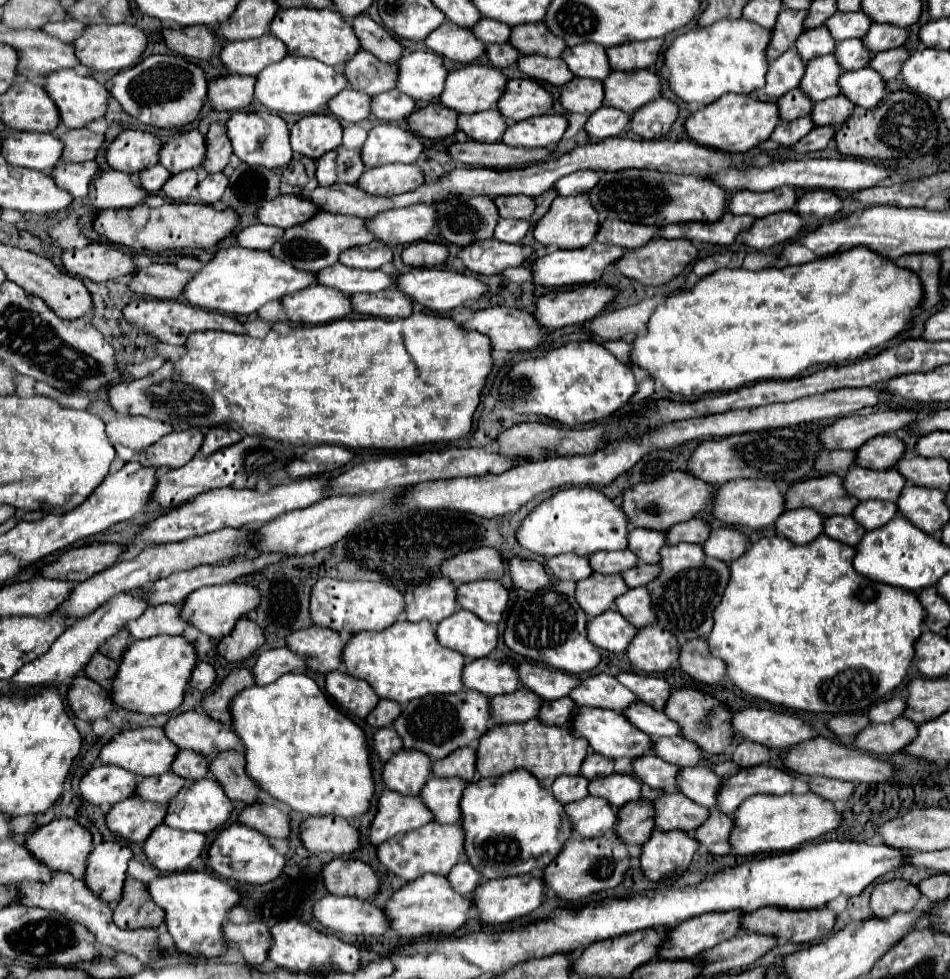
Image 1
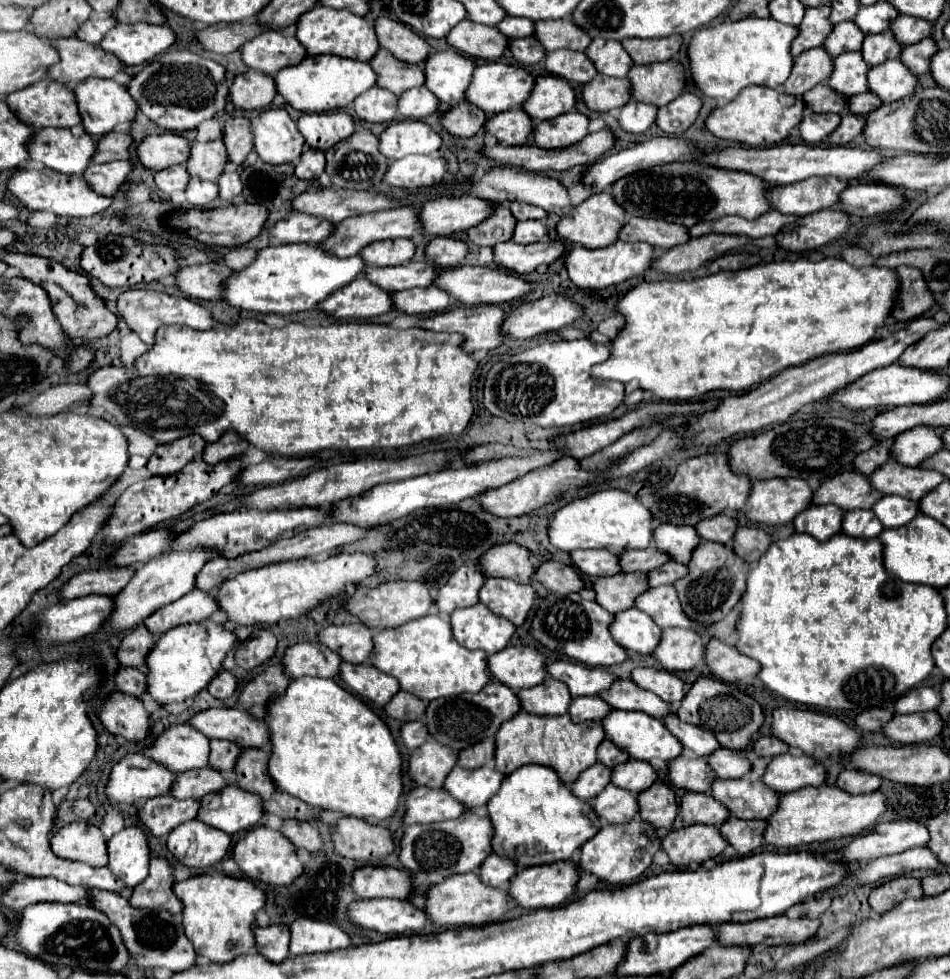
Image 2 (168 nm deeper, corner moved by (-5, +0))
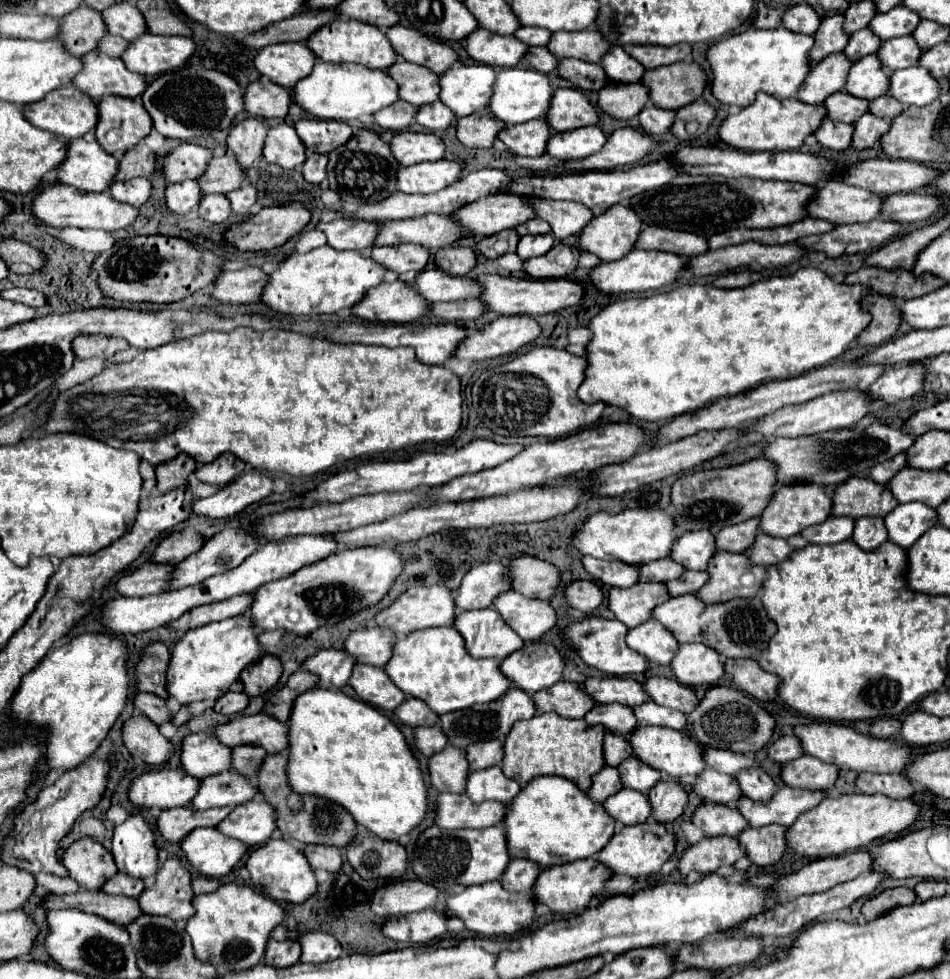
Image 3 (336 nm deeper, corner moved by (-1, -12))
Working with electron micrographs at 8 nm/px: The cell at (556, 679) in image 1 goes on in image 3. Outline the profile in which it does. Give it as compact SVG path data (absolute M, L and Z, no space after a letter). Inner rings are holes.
M608 676L608 678L588 678L586 680L586 692L598 702L598 704L644 704L650 700L646 696L646 690L642 688L642 682L634 678L618 678L618 676Z

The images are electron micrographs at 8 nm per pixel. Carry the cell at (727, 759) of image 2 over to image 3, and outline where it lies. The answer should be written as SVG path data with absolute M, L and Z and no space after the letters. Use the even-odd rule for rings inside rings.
M762 768L744 770L738 774L736 780L738 780L744 796L754 802L766 802L766 800L770 800L770 796L774 796L776 782Z

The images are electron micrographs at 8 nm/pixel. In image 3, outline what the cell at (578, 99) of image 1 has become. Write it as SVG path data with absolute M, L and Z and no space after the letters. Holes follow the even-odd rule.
M612 82L600 90L598 106L606 114L618 118L618 120L630 120L642 112L642 108L648 104L650 92L644 84L622 84Z

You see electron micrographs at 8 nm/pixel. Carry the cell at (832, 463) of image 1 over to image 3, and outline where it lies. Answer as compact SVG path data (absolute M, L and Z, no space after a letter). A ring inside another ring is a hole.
M898 454L898 456L894 456L894 458L890 458L890 460L882 462L882 464L876 464L876 466L870 470L870 478L872 478L874 482L878 482L878 484L888 484L888 482L892 480L892 476L894 476L898 470L902 470L906 464L908 464L908 462L906 462L906 454Z

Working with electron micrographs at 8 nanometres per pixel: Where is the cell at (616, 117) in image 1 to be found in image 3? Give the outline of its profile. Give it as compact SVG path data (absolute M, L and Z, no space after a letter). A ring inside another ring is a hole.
M648 102L646 108L638 114L638 120L646 134L662 136L662 134L668 134L668 130L674 124L674 110L664 110L664 108L658 108L652 102Z

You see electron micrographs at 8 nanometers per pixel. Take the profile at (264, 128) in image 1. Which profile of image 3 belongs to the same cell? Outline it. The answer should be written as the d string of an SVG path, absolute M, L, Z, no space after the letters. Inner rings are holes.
M280 124L270 128L266 144L264 144L264 158L270 164L278 164L286 170L296 170L306 160L306 146L298 138L294 126Z

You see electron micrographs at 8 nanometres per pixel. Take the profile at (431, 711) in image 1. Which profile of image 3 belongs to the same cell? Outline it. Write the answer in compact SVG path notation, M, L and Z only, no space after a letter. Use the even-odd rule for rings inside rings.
M512 686L500 700L494 700L490 704L480 704L480 706L472 706L466 710L458 710L458 712L448 712L444 716L440 716L440 726L444 730L444 734L448 736L452 746L458 748L466 748L472 742L480 742L480 740L492 740L492 738L506 738L506 734L510 732L510 728L518 722L518 720L528 720L536 714L536 704L532 700L530 694L522 692L520 688Z

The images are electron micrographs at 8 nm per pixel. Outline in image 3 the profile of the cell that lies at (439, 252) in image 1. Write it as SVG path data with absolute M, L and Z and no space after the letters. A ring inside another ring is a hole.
M448 246L436 252L436 266L452 276L468 274L476 266L476 252L472 248L462 246Z

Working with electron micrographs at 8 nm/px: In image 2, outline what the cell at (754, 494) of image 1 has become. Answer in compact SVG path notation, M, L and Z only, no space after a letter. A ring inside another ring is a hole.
M800 478L754 480L744 516L754 524L780 526L808 508L812 490Z

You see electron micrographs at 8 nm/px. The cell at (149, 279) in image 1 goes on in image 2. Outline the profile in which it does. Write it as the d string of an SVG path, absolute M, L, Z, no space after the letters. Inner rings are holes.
M208 262L208 264L196 264L188 268L180 268L176 278L176 288L188 296L188 298L200 298L200 300L214 300L220 296L222 282L232 274L230 268Z

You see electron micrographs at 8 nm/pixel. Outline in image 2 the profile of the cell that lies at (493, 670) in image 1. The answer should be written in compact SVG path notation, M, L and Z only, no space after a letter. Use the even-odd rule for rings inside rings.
M506 646L502 652L488 656L488 670L494 682L514 692L532 688L546 678L544 656L532 646Z

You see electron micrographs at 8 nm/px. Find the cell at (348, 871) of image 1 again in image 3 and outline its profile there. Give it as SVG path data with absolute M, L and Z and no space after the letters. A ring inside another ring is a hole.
M422 880L392 882L376 890L372 898L372 912L384 918L404 916L424 908L434 908L438 898L438 888Z

